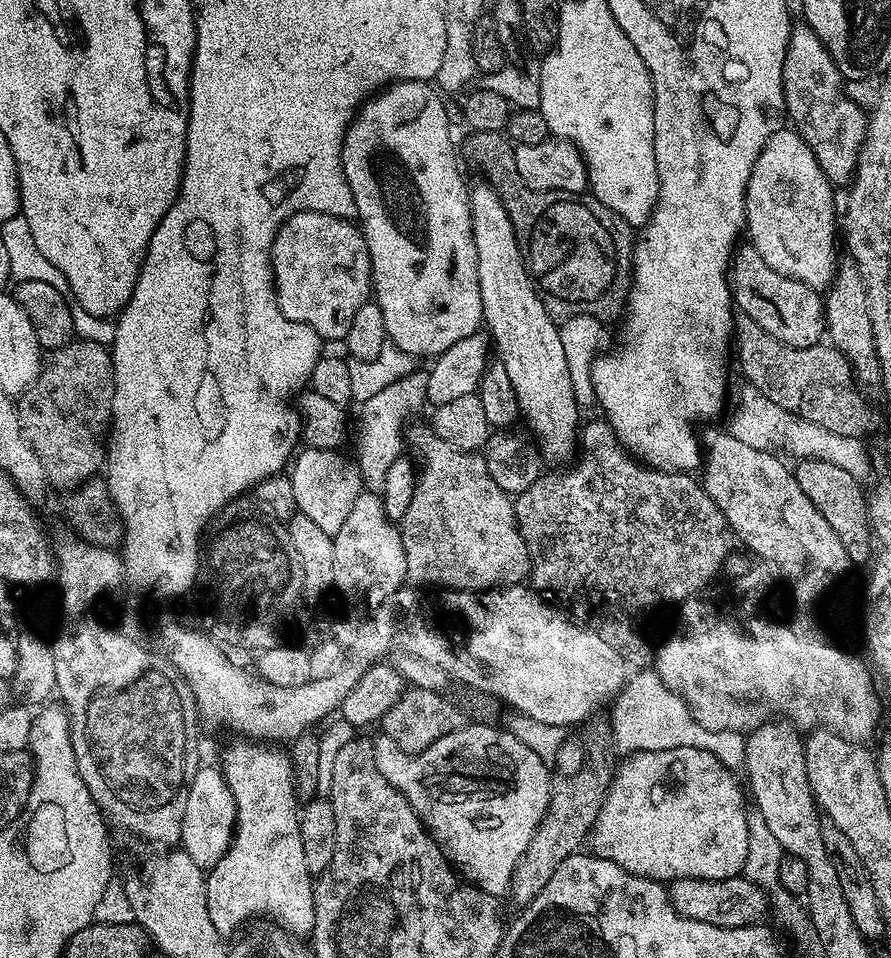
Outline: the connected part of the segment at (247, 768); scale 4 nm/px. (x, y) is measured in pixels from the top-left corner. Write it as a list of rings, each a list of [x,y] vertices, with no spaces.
[[[252,738],[236,739],[240,740],[226,745],[218,761],[218,767],[226,778],[226,786],[230,786],[230,794],[234,794],[236,831],[232,833],[232,844],[228,847],[228,853],[206,876],[210,922],[214,922],[214,930],[228,934],[247,925],[250,918],[267,918],[293,936],[307,937],[315,922],[314,878],[306,870],[306,854],[302,854],[300,813],[292,760],[287,751],[279,752],[276,749],[279,747],[269,746]]]

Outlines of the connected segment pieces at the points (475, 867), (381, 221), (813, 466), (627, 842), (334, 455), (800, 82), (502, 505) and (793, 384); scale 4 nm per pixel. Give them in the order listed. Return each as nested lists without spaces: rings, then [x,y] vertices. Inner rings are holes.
[[[471,723],[438,738],[433,745],[426,746],[421,753],[416,755],[402,750],[402,747],[398,746],[393,738],[385,734],[380,734],[378,738],[375,737],[375,739],[372,740],[372,745],[374,746],[374,762],[378,765],[378,774],[382,774],[382,778],[386,778],[386,782],[390,782],[408,799],[410,806],[420,816],[424,827],[432,833],[436,843],[444,849],[449,861],[451,861],[471,883],[475,884],[476,887],[482,889],[484,892],[490,893],[492,896],[500,898],[503,897],[503,892],[505,895],[505,893],[509,891],[512,875],[514,874],[514,866],[526,854],[526,850],[530,846],[530,842],[534,838],[534,834],[538,830],[542,818],[548,813],[548,803],[550,802],[550,794],[552,793],[552,773],[549,765],[542,760],[540,755],[524,745],[523,742],[516,737],[515,731],[508,730],[508,732],[503,732],[502,729],[491,728],[488,724],[470,724]]]
[[[427,79],[397,80],[360,105],[356,115],[352,118],[352,123],[344,130],[344,145],[342,146],[342,170],[346,174],[346,182],[352,191],[352,197],[356,203],[358,227],[364,233],[364,241],[370,254],[374,301],[382,310],[387,339],[392,340],[399,349],[415,358],[441,356],[446,349],[454,346],[454,342],[462,342],[462,338],[474,334],[481,327],[484,318],[482,294],[478,286],[478,254],[474,250],[474,234],[468,201],[470,188],[467,183],[464,185],[464,176],[460,173],[461,161],[458,159],[457,145],[456,148],[452,145],[452,132],[448,129],[448,112],[444,109],[443,99],[445,100],[445,97]]]
[[[804,458],[799,463],[801,464],[795,465],[794,471],[802,494],[806,494],[806,498],[814,502],[822,518],[830,522],[830,526],[838,534],[848,557],[855,557],[856,552],[864,552],[867,548],[869,551],[868,498],[865,489],[860,489],[861,481],[852,477],[842,466],[836,466],[832,462]]]
[[[682,746],[678,749],[654,750],[653,752],[638,751],[631,753],[624,765],[619,765],[618,771],[612,777],[612,785],[608,788],[606,798],[600,807],[600,813],[596,818],[596,823],[592,825],[590,833],[590,844],[593,844],[595,855],[612,860],[622,866],[628,872],[634,872],[639,876],[649,876],[652,880],[661,882],[671,882],[682,878],[698,878],[699,880],[721,880],[743,873],[746,862],[746,850],[750,846],[750,834],[748,833],[749,809],[744,809],[746,804],[746,792],[736,781],[737,773],[721,764],[720,760],[712,752],[705,749]]]
[[[305,447],[297,453],[290,470],[297,511],[313,519],[326,534],[333,537],[346,522],[355,499],[364,488],[359,465],[340,454],[335,449]]]
[[[796,22],[786,46],[786,58],[782,66],[784,79],[784,111],[791,127],[803,138],[814,154],[818,166],[833,186],[851,185],[856,174],[860,148],[868,136],[869,113],[864,112],[844,96],[846,81],[840,75],[836,59],[814,34],[809,24]]]
[[[428,426],[409,427],[406,440],[420,451],[418,460],[422,465],[410,506],[398,524],[407,583],[440,583],[448,590],[479,593],[492,590],[495,584],[527,581],[532,559],[524,535],[516,524],[513,501],[490,478],[483,455],[450,446],[450,442],[438,438]]]
[[[743,314],[734,320],[734,344],[735,340],[740,364],[744,368],[744,380],[778,406],[840,436],[863,439],[865,432],[873,426],[872,412],[860,392],[849,360],[831,344],[786,346]]]

